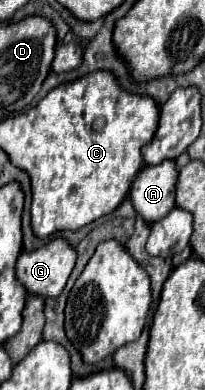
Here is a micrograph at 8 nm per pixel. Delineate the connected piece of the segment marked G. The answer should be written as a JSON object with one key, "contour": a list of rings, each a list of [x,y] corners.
{"contour":[[[52,239],[34,251],[22,251],[16,263],[18,281],[44,299],[58,297],[74,269],[76,251],[66,239]]]}

